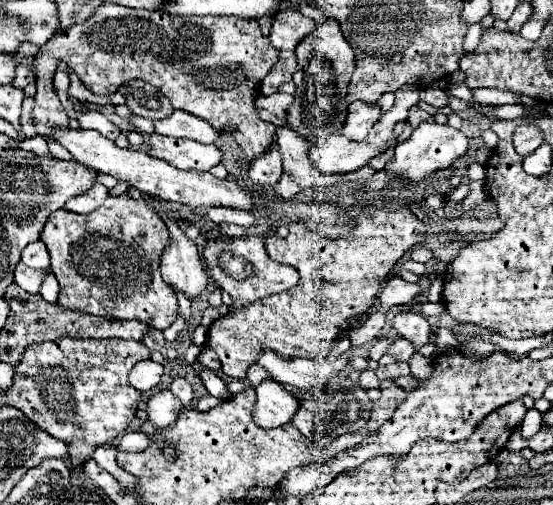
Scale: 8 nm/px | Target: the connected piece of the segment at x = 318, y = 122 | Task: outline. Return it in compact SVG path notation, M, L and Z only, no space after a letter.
M324 21L318 25L316 33L306 37L296 47L298 69L294 73L294 103L286 111L288 127L294 129L300 137L304 137L310 145L320 143L328 135L340 133L346 123L348 103L346 103L346 87L356 69L356 59L350 43L342 37L336 21Z

